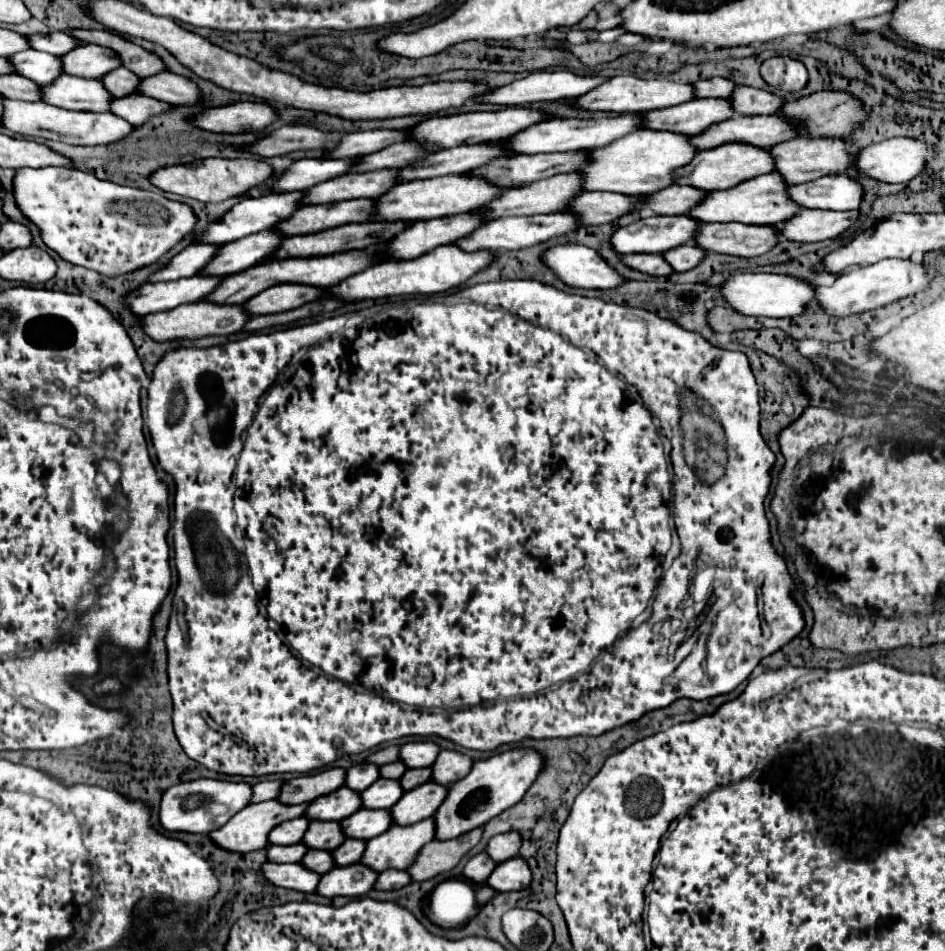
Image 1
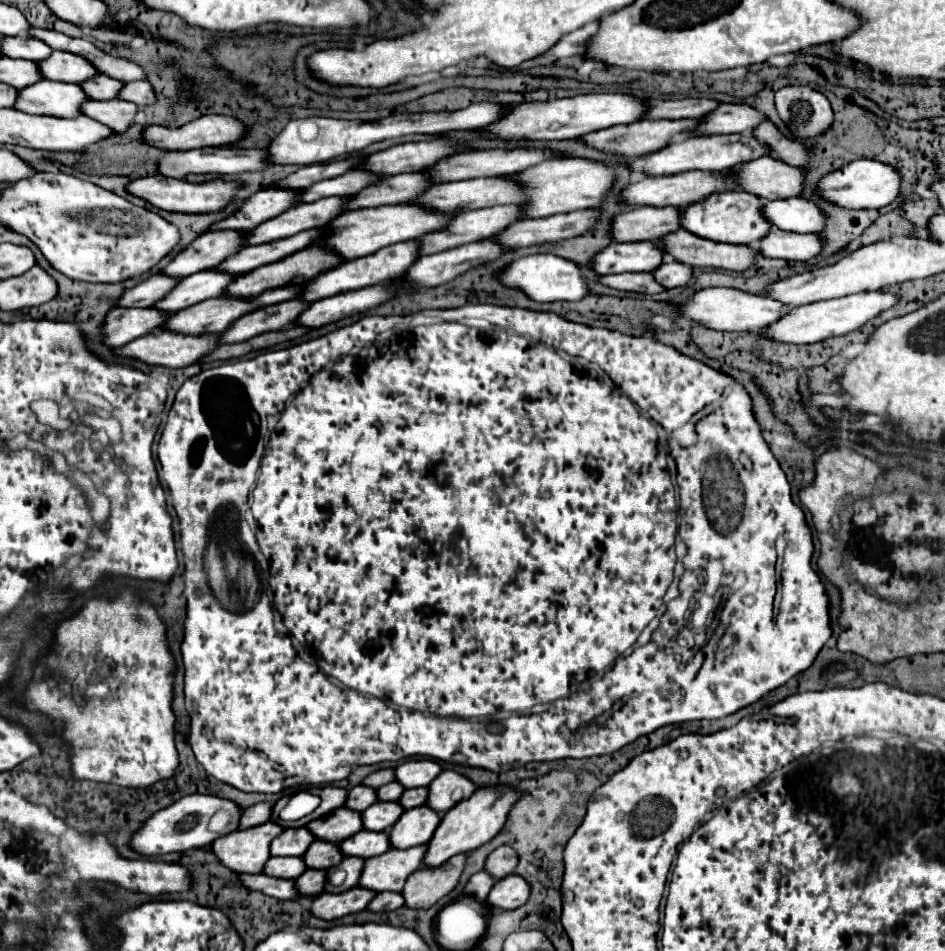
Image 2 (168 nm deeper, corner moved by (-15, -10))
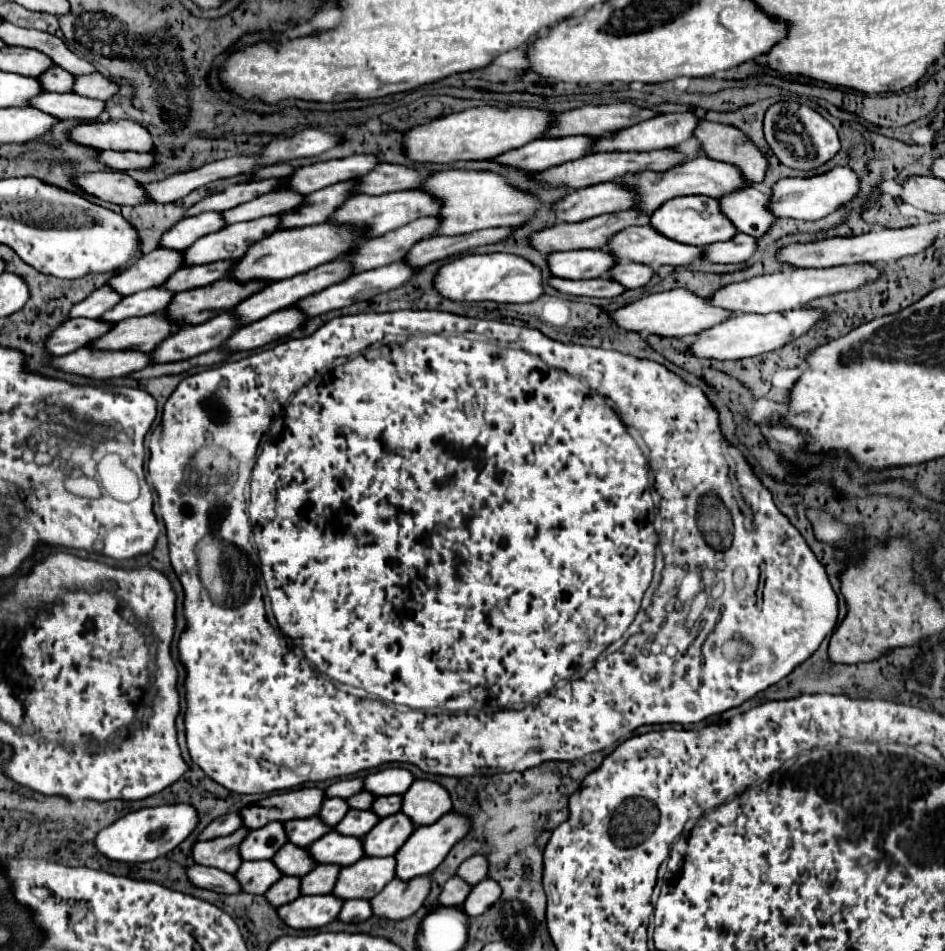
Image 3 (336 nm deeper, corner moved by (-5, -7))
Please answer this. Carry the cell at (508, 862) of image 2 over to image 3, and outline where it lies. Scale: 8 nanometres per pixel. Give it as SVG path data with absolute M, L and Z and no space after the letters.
M472 856L466 862L462 862L462 866L458 868L458 878L462 878L464 882L468 882L470 886L478 884L480 880L484 880L488 874L488 862L484 856Z

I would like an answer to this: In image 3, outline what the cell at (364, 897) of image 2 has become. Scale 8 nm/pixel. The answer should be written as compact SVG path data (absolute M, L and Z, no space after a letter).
M324 894L324 896L298 896L294 902L278 908L278 916L286 926L294 930L312 930L322 928L328 922L336 920L342 908L342 900Z

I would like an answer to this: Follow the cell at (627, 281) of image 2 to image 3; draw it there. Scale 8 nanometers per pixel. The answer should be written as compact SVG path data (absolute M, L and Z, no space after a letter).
M550 278L548 284L568 296L596 296L596 298L614 298L622 294L626 288L618 282L612 282L608 278L592 278L592 280L562 280L562 278Z

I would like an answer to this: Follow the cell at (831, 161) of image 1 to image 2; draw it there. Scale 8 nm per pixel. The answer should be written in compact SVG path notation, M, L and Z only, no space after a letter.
M760 157L738 167L740 187L762 199L800 197L806 181L806 167L792 167L774 157Z

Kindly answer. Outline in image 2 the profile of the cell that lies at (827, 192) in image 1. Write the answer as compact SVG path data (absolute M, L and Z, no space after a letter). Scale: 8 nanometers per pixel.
M804 197L766 201L762 211L774 227L782 231L794 231L794 233L824 231L828 221L828 215L820 209L820 205Z

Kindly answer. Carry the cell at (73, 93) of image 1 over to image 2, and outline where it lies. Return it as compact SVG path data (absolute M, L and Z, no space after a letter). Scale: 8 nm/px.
M38 81L20 91L16 109L34 115L54 117L80 117L84 115L80 105L90 101L80 85L64 85L60 81Z

